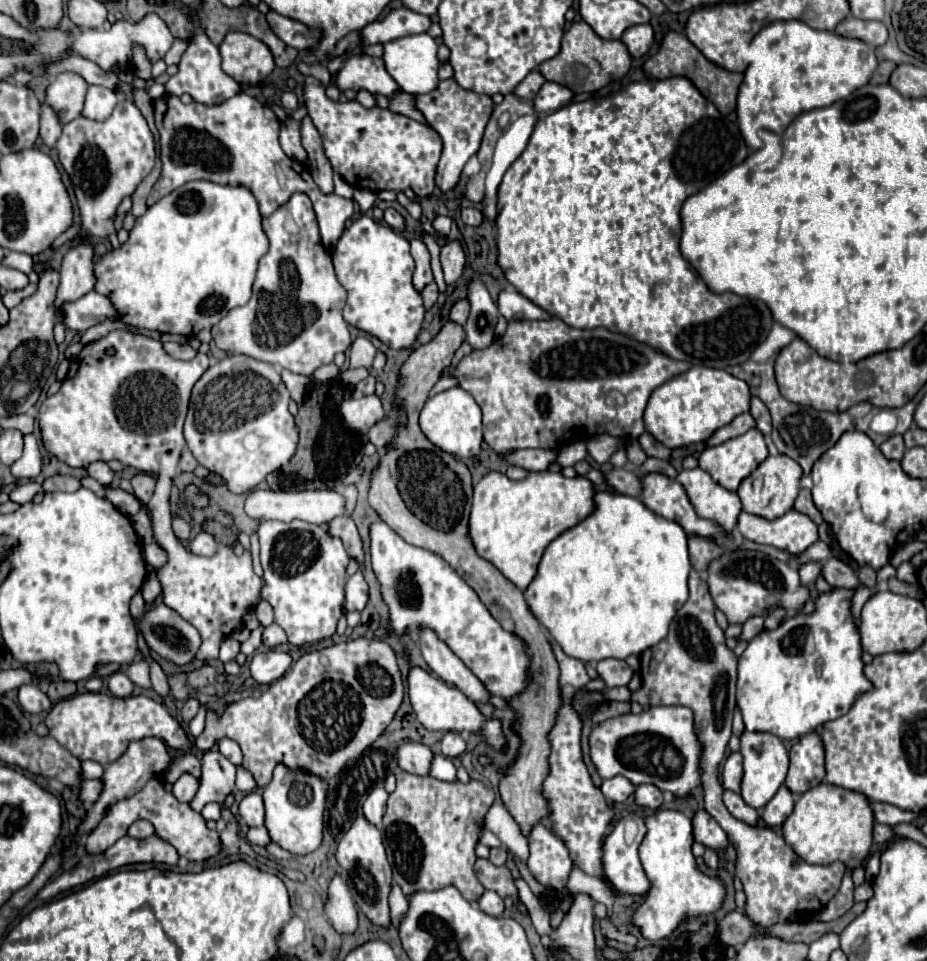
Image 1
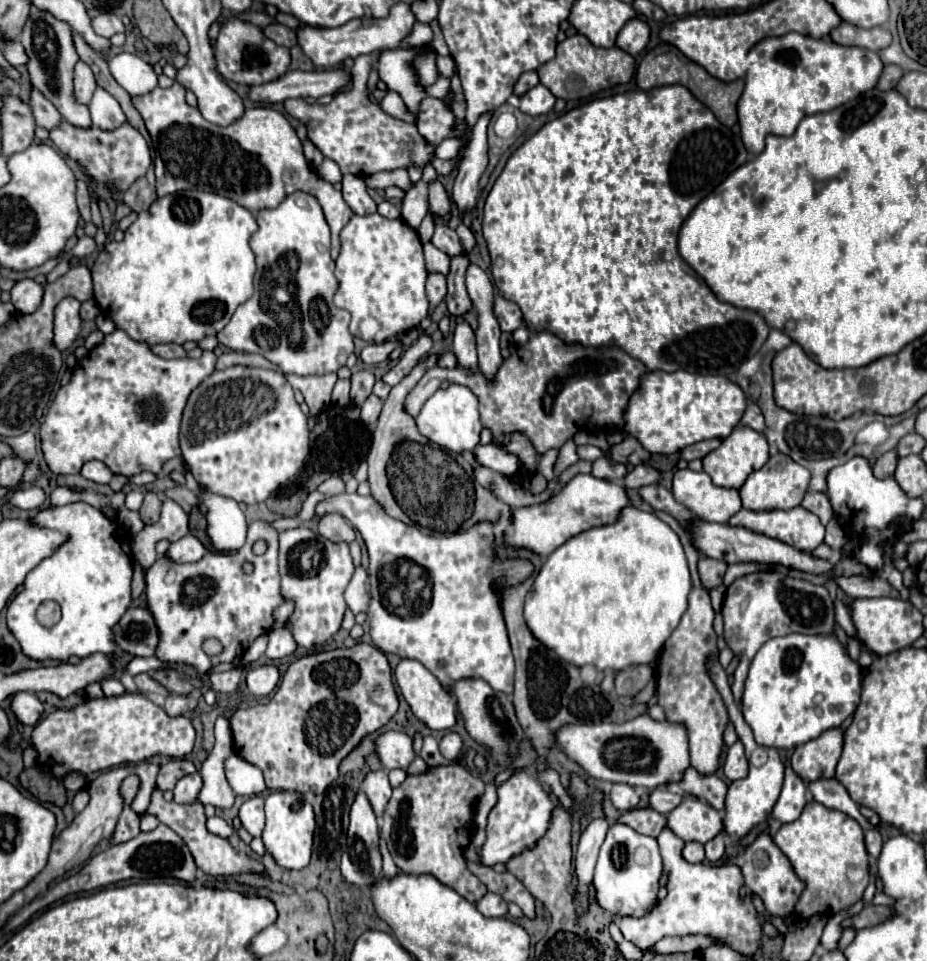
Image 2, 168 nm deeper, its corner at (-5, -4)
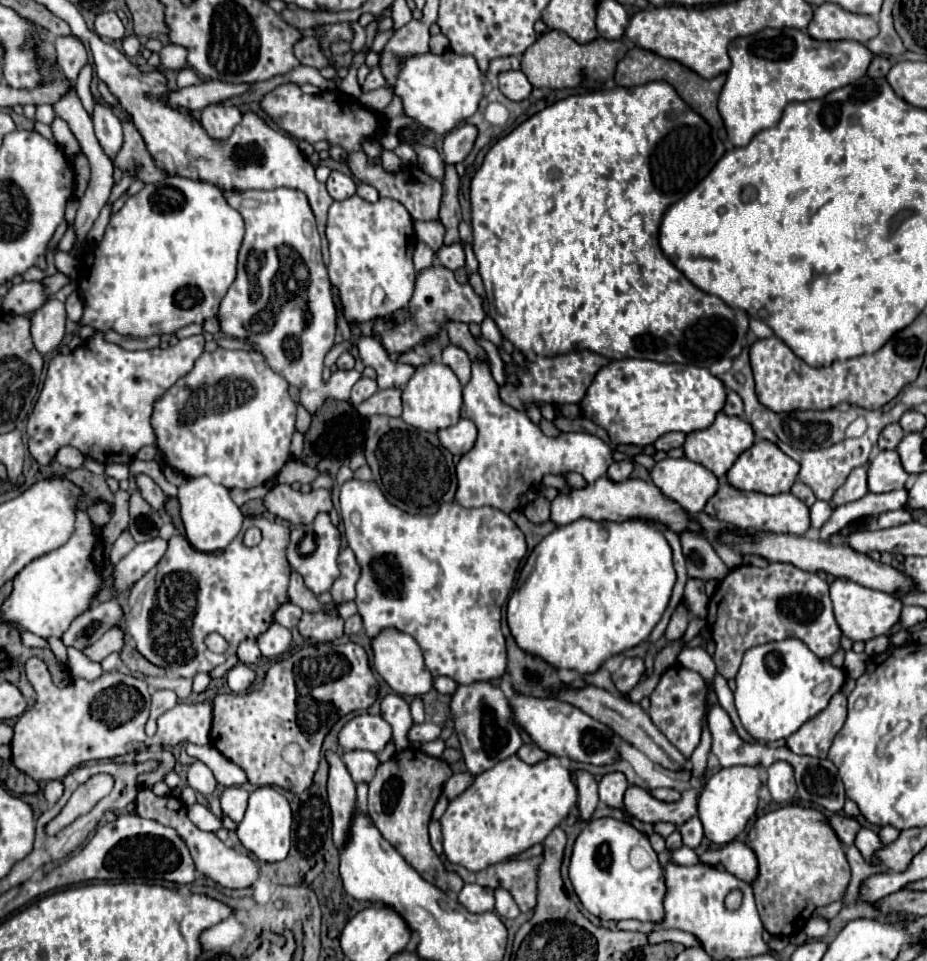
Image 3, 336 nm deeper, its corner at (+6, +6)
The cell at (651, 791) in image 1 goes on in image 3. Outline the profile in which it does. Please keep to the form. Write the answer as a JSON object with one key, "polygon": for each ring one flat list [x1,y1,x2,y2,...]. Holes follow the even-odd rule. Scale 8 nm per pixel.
{"polygon":[[655,788,655,790,651,790,651,794,663,802,677,802,681,798,681,794,677,790,671,790,671,788]]}

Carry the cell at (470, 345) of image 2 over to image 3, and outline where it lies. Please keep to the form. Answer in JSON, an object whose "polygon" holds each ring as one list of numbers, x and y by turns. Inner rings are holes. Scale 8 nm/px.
{"polygon":[[447,346,443,350,443,364,447,364,455,372,455,376,463,386,471,380,471,360,465,350,457,346]]}

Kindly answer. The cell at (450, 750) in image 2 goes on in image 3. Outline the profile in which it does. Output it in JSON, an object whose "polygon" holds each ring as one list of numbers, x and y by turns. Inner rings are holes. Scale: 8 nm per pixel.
{"polygon":[[423,722,423,724,413,724,411,730,407,732,407,740,409,744,423,744,423,742,431,742,437,740,441,734,441,728,433,722]]}

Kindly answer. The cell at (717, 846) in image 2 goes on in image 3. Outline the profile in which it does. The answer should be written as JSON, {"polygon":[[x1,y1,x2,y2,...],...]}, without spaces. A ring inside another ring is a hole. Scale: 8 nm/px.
{"polygon":[[691,816,687,822,683,822,677,828,683,836,683,844,689,848,697,848,703,840,703,830,701,830,701,820,697,816]]}

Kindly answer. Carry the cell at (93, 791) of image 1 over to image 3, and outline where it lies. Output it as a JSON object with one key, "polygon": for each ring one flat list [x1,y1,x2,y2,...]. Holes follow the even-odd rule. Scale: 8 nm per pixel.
{"polygon":[[59,780,47,782,47,786,43,788,43,796,45,796,45,800,47,800,49,806,53,806,61,798,61,794,63,794,63,786,61,786]]}

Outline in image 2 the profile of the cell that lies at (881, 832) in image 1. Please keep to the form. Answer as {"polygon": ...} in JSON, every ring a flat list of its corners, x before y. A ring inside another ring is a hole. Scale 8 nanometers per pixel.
{"polygon":[[868,830,864,834,864,840,866,840,866,848,868,848,869,865,872,865,876,862,878,856,880,856,880,852,882,852,884,840,882,840,878,830]]}

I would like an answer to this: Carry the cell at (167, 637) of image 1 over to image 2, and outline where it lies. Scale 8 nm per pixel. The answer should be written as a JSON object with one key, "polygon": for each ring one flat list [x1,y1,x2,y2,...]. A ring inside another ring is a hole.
{"polygon":[[128,608,116,624,116,644,132,656,154,656,160,642,156,620,148,608]]}

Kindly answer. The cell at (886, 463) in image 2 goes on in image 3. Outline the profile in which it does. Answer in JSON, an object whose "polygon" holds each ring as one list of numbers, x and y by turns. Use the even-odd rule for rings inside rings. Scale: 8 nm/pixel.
{"polygon":[[861,466,861,468,857,468,849,474,847,482,833,496,835,506,855,502,855,500,859,500,867,494,867,474,865,474,865,470,867,470,867,466]]}

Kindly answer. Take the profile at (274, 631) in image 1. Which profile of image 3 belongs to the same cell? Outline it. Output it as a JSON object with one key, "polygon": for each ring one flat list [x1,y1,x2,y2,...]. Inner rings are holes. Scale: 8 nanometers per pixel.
{"polygon":[[275,622,265,634,261,634,257,638,257,644,259,644,259,648,261,648,265,658,277,658,277,656,281,656,289,648,291,632,285,626]]}

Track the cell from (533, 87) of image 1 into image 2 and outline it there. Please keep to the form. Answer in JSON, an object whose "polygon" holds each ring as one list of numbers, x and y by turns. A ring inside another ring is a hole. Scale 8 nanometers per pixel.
{"polygon":[[526,72,524,76,520,76,520,80,516,82,516,88,514,88,514,94,516,96,524,96,530,88,534,88,538,84,538,74,536,72]]}

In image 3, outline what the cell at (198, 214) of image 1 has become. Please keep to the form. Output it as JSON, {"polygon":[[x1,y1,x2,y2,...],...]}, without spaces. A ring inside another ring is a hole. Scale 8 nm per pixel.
{"polygon":[[167,176,161,184,147,184,111,216,93,258,87,258,79,274,79,296,83,300,81,326,115,330,123,336,163,336,183,326,217,316,219,302,231,286,237,270,237,252,243,238,241,214,233,210,221,190,207,182]]}

